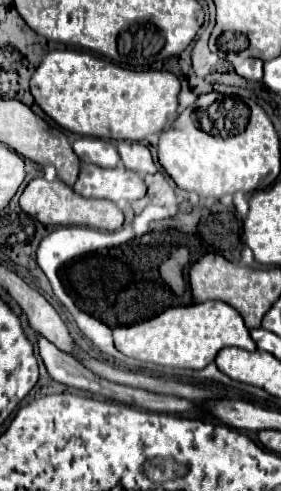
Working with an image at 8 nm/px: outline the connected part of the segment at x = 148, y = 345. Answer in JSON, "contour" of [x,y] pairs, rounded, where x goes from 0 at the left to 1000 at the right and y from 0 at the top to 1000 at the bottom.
{"contour":[[[715,615],[680,623],[594,627],[552,648],[466,664],[402,668],[402,688],[409,709],[459,729],[601,749],[694,749],[694,754],[751,741],[786,709],[808,705],[843,705],[865,713],[915,709],[851,635],[801,615]]]}

